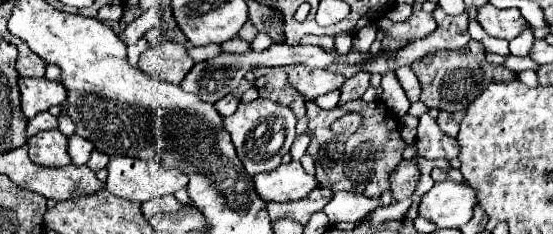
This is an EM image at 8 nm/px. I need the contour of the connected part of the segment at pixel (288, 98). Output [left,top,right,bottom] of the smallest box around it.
[256,69,306,117]

